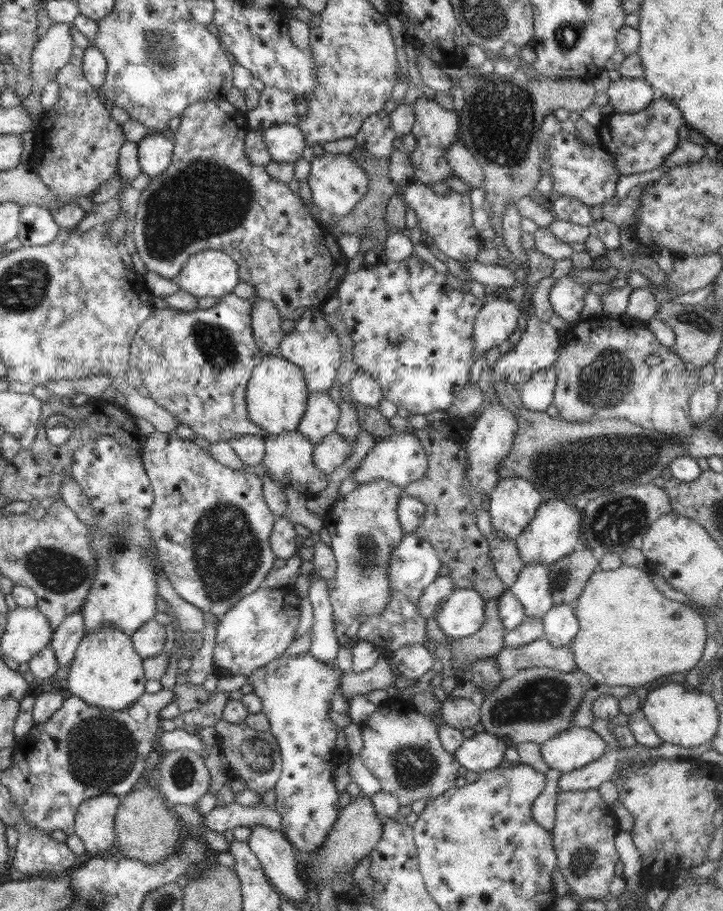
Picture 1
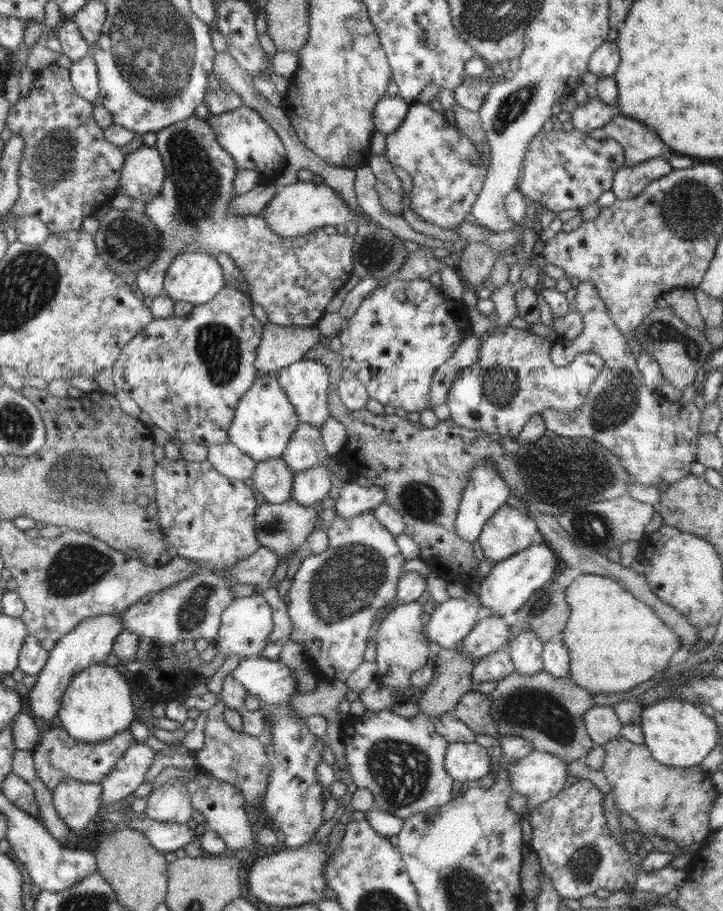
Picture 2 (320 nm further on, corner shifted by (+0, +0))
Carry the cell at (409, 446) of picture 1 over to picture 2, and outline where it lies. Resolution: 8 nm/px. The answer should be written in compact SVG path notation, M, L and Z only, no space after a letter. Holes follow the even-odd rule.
M354 480L342 487L335 502L337 515L344 520L354 519L354 516L373 511L382 503L386 496L384 489L375 484L370 485Z

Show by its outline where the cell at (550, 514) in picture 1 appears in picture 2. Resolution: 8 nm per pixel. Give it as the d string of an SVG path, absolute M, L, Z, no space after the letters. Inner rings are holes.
M537 540L530 547L494 564L479 588L475 589L477 604L479 607L488 608L496 616L507 616L516 612L539 588L554 579L554 574L561 566L556 553L545 542Z

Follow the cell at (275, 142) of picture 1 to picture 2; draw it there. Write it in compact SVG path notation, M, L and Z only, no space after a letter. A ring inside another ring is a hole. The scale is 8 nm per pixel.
M242 105L222 114L211 113L205 121L213 128L218 144L233 156L238 169L256 170L272 180L280 176L280 172L272 170L286 162L285 146L278 133L253 108Z

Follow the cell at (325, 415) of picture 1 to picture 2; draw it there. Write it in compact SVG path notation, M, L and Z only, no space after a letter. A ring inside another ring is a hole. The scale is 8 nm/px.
M299 423L281 458L294 475L324 464L328 454L321 430L308 423Z

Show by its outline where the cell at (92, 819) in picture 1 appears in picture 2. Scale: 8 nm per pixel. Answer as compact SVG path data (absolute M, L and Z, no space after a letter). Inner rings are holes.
M64 779L52 791L54 808L70 829L80 834L88 834L86 827L103 810L102 789L103 785L100 783Z

